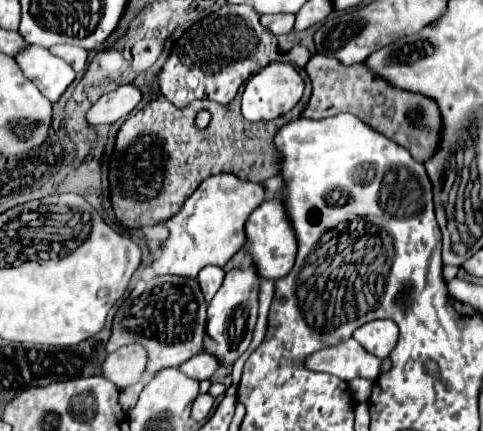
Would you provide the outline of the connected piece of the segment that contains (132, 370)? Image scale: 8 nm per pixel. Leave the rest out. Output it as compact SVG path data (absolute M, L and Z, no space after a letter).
M128 344L106 356L102 374L114 384L118 384L118 388L126 388L142 378L146 362L148 350L142 344Z

